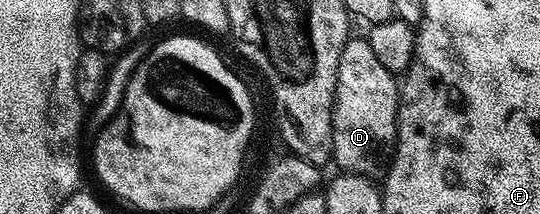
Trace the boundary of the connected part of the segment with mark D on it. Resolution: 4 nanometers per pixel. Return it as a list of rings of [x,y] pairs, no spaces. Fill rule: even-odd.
[[[351,36],[347,41],[344,51],[340,55],[340,63],[338,64],[338,82],[334,88],[334,126],[332,127],[332,161],[333,164],[339,165],[342,173],[355,173],[361,177],[378,179],[385,174],[394,155],[394,147],[398,140],[398,107],[400,104],[400,81],[395,74],[388,71],[388,67],[384,67],[384,63],[380,63],[380,59],[376,59],[375,53],[372,52],[369,40],[365,36]]]

